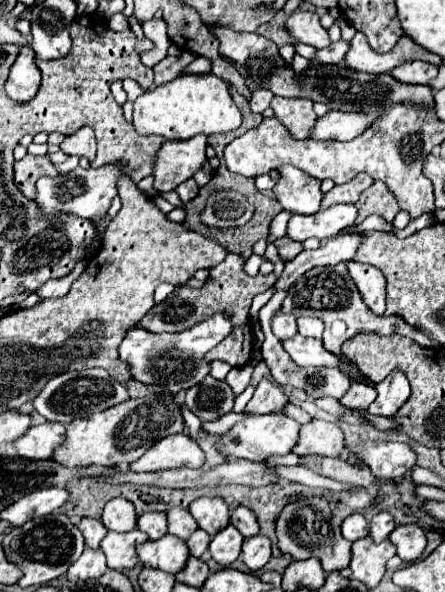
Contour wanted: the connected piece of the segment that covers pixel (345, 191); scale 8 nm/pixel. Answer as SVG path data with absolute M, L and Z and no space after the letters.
M360 173L356 175L354 181L350 183L344 183L344 185L336 185L334 189L330 189L324 199L322 199L322 207L330 207L330 205L336 205L336 203L356 203L360 193L372 185L372 177L368 177L366 173Z

